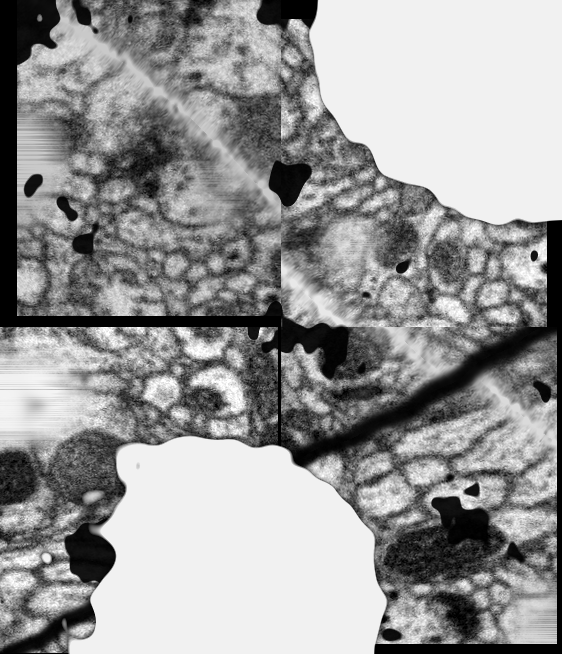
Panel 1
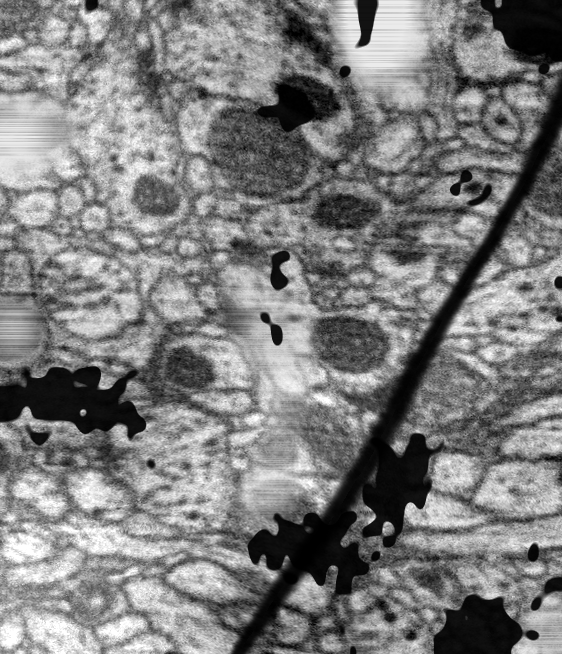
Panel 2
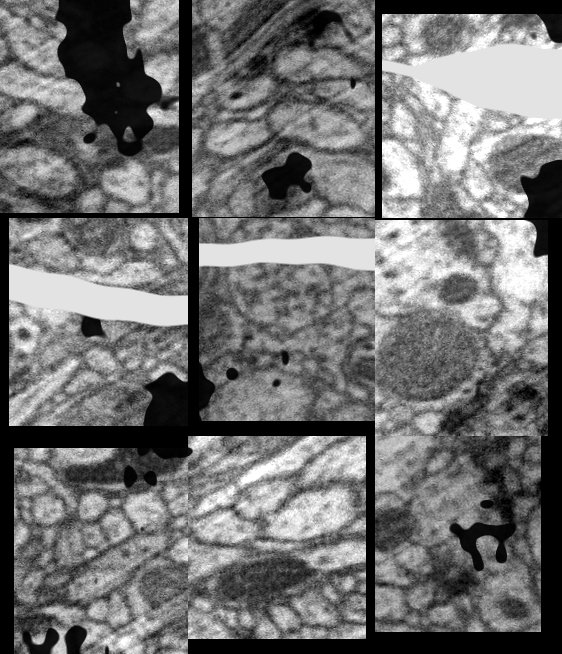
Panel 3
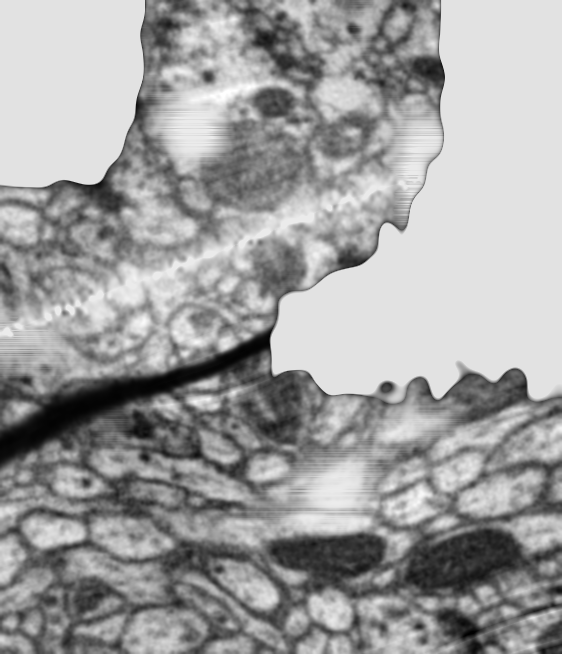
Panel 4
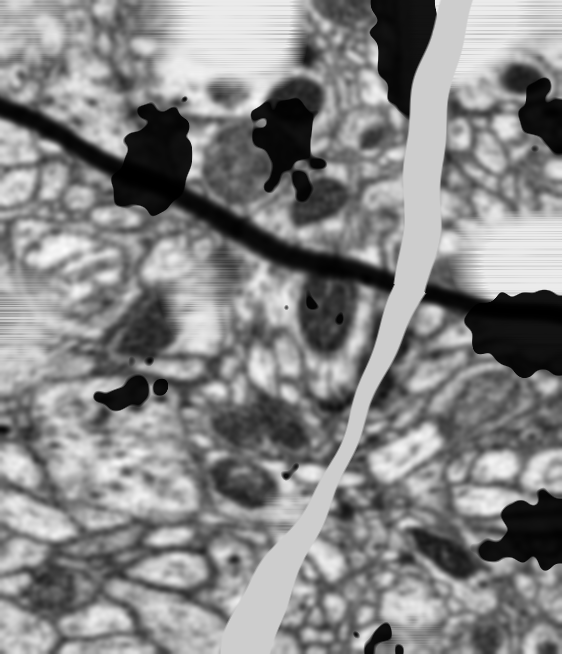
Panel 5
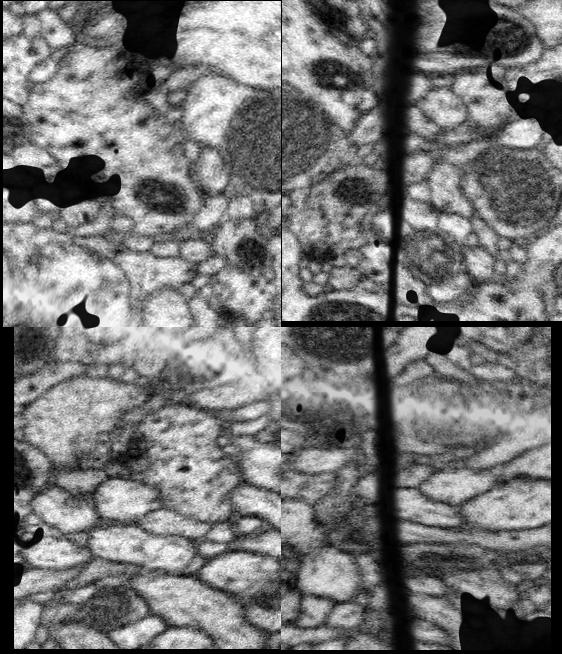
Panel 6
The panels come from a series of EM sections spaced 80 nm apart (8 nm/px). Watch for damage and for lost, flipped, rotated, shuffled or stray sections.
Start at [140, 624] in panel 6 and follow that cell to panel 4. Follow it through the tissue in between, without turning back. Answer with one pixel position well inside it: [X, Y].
[109, 630]

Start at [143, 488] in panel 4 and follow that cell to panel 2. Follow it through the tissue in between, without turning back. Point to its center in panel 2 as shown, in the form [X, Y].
[140, 525]

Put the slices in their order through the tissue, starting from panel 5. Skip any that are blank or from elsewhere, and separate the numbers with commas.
5, 2, 6, 3, 4, 1

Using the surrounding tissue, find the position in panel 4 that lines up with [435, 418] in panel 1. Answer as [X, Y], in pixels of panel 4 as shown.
[461, 418]

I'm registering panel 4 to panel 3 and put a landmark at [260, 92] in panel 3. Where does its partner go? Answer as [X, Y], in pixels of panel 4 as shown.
[68, 479]

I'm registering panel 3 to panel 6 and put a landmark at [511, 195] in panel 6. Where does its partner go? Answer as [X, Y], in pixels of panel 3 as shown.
[183, 611]

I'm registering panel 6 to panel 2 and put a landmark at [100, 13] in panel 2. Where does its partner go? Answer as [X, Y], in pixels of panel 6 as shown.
[60, 19]

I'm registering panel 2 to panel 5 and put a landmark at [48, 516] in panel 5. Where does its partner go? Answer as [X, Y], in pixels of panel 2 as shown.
[102, 529]

